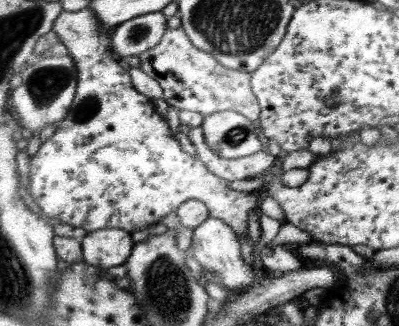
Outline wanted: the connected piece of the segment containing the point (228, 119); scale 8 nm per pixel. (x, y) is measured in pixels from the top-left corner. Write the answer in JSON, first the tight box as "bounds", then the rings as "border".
{"bounds":[200,111,264,160],"border":[[[218,111],[205,116],[200,126],[211,151],[227,160],[264,149],[257,138],[257,123],[237,111]]]}

